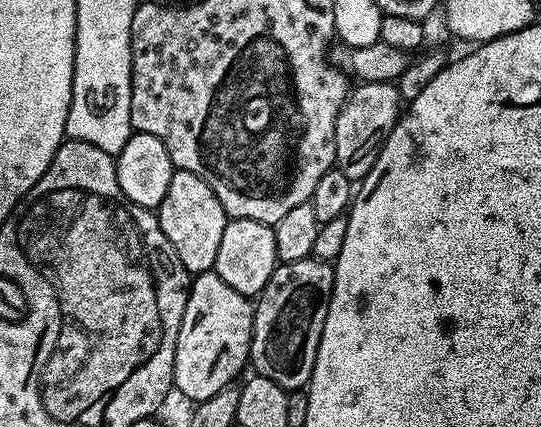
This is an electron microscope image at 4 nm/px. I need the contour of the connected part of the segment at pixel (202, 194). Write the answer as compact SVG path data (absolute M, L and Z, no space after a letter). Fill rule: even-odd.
M174 171L171 186L167 186L167 194L155 215L163 234L167 234L167 242L171 242L179 262L183 262L190 274L213 271L227 217L219 198L215 198L211 186L207 186L203 178L190 172Z

